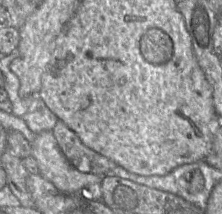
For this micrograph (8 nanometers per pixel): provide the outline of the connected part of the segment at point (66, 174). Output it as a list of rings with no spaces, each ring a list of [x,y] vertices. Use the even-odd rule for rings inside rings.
[[[52,131],[36,134],[31,149],[39,174],[65,194],[78,194],[83,187],[100,183],[106,176],[83,173],[74,168],[59,149]]]

